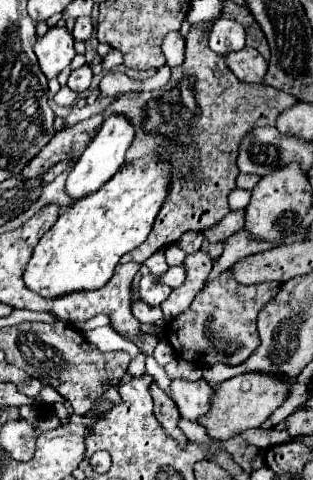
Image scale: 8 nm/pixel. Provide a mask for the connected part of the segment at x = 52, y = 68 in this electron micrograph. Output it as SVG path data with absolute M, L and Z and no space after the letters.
M56 26L46 32L46 36L38 38L34 46L40 70L46 78L56 78L66 66L70 66L74 52L74 38L66 30L66 26Z

